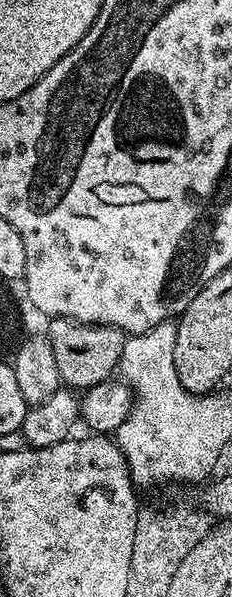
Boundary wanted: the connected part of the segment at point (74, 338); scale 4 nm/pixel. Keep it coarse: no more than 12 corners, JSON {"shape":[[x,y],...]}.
{"shape":[[51,319],[63,385],[85,390],[115,375],[127,333]]}

